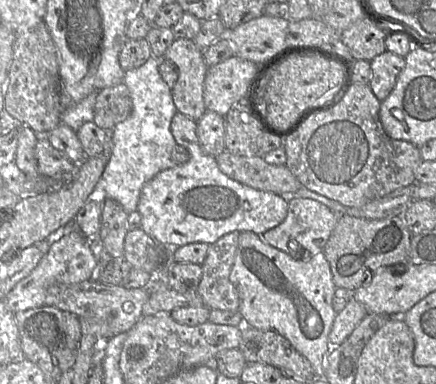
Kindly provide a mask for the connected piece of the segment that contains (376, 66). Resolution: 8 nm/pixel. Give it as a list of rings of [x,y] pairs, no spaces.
[[[385,51],[371,60],[369,85],[380,100],[385,100],[394,89],[400,72],[406,65],[405,57]]]

